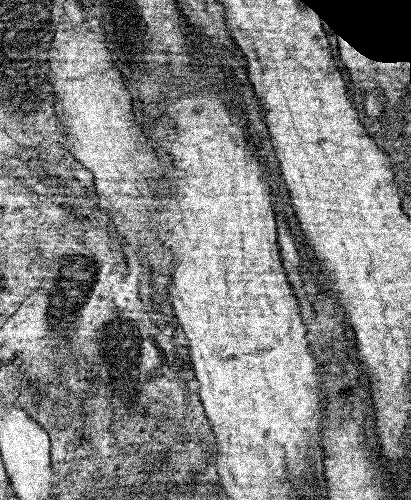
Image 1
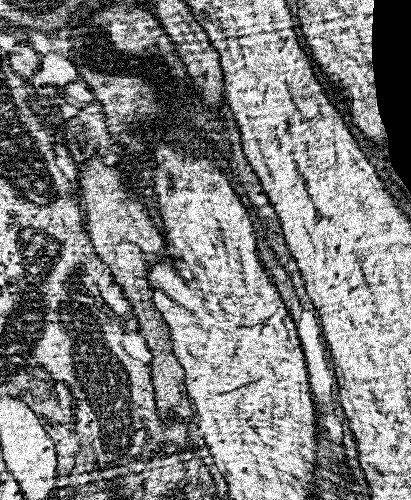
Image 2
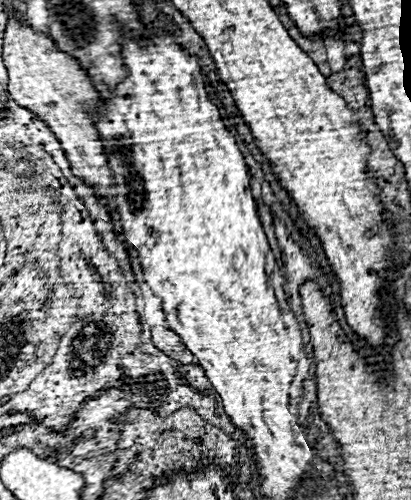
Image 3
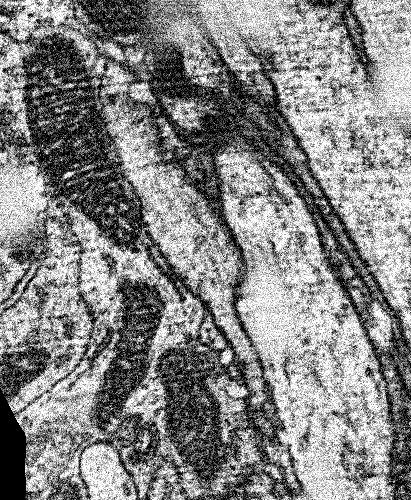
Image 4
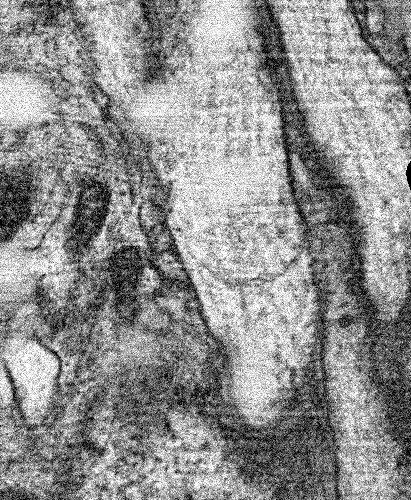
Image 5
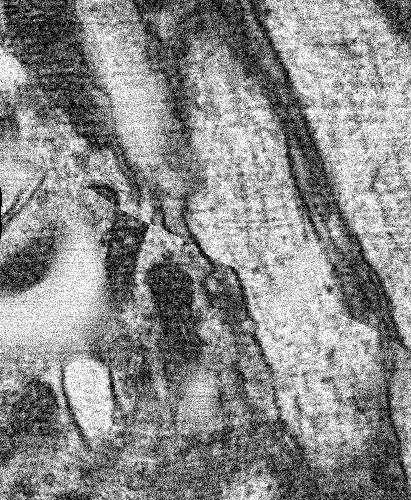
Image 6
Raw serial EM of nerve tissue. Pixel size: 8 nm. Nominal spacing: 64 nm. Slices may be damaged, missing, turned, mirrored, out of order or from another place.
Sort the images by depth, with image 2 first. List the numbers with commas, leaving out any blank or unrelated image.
2, 4, 6, 1, 5, 3

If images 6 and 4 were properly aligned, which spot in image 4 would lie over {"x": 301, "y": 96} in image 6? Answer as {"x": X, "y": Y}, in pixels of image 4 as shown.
{"x": 323, "y": 177}

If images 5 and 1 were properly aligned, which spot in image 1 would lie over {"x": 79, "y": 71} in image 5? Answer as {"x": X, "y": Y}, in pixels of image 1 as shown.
{"x": 58, "y": 148}

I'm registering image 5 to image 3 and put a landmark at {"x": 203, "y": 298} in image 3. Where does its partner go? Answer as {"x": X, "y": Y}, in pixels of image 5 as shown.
{"x": 210, "y": 212}

